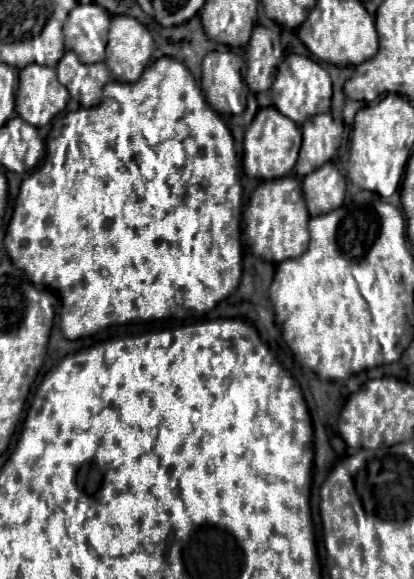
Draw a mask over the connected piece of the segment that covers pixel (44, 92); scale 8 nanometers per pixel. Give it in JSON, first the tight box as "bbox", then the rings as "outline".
{"bbox":[16,64,68,126],"outline":[[[30,64],[20,70],[20,86],[16,92],[16,112],[20,118],[24,118],[32,126],[46,126],[54,116],[66,110],[68,104],[68,90],[58,82],[56,70],[50,66]]]}

